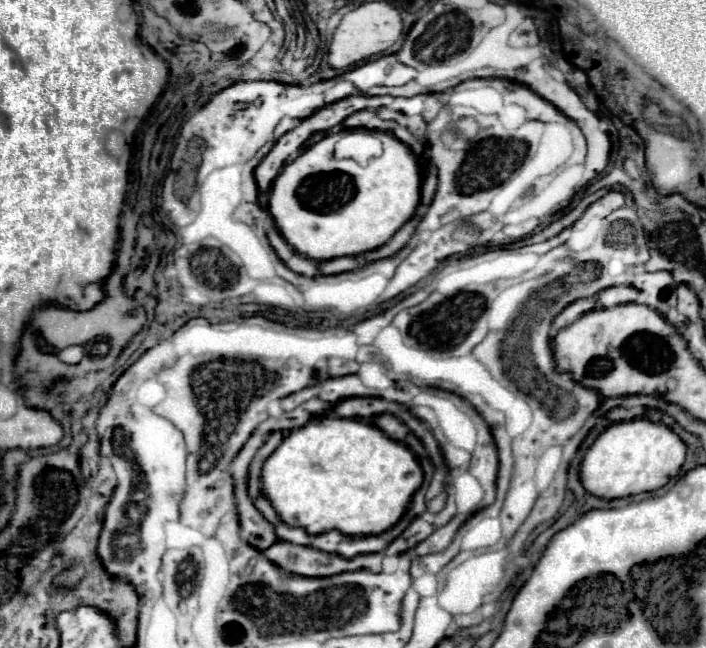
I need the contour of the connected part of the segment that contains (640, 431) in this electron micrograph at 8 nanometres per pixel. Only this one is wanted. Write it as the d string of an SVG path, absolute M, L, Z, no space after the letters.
M632 419L610 425L588 449L580 467L580 479L588 493L602 499L620 499L664 487L680 473L686 457L684 441L664 423Z

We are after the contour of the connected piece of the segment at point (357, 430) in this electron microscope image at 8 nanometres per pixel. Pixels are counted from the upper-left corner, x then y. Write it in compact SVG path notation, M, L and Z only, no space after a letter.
M314 417L304 427L290 431L282 445L266 459L262 489L276 513L290 527L302 527L312 535L338 529L344 535L378 535L388 531L404 515L412 495L422 485L424 473L414 453L398 441L390 441L382 429L364 421L342 417Z

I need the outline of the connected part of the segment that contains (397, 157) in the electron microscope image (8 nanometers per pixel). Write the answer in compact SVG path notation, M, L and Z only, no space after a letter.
M374 133L380 135L384 145L384 153L368 161L366 167L360 167L352 159L334 159L332 147L336 145L336 137L328 135L308 151L304 151L298 159L294 159L284 171L276 177L270 193L270 213L276 221L276 227L284 235L284 239L300 253L314 261L336 259L344 255L360 255L372 251L386 241L414 215L414 209L420 203L420 167L412 149L398 141L392 133Z

